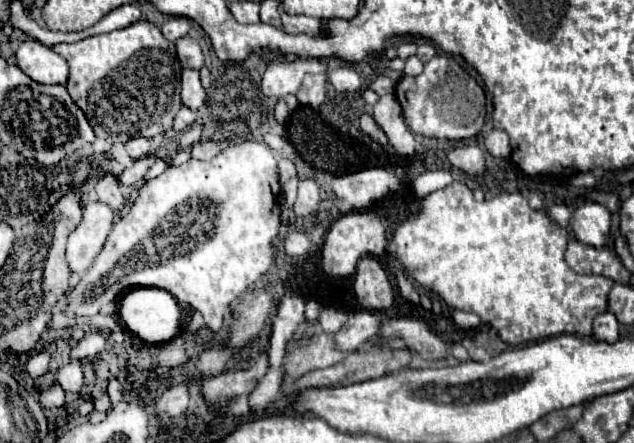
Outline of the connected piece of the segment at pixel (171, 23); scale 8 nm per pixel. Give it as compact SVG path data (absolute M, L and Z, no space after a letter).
M171 17L163 27L161 33L165 35L165 39L169 41L177 41L181 37L185 37L189 33L189 21L185 17Z

